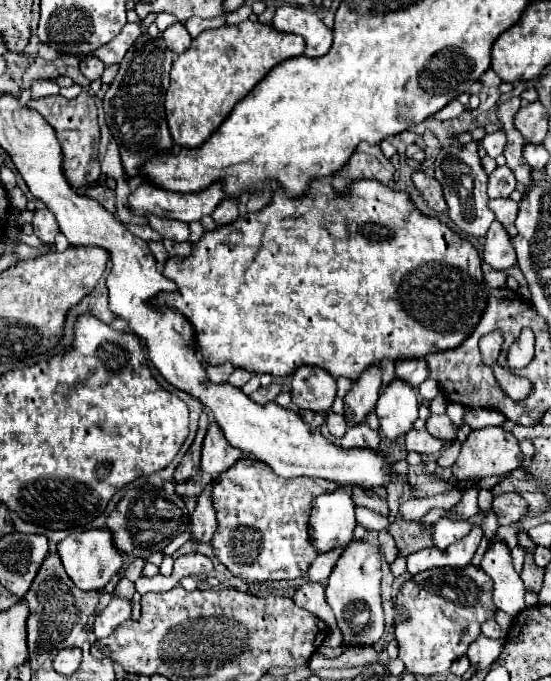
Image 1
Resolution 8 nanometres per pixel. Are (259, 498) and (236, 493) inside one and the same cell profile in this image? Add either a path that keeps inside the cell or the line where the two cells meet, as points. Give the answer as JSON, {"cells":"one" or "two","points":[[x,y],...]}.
{"cells":"one","points":[[260,494]]}

